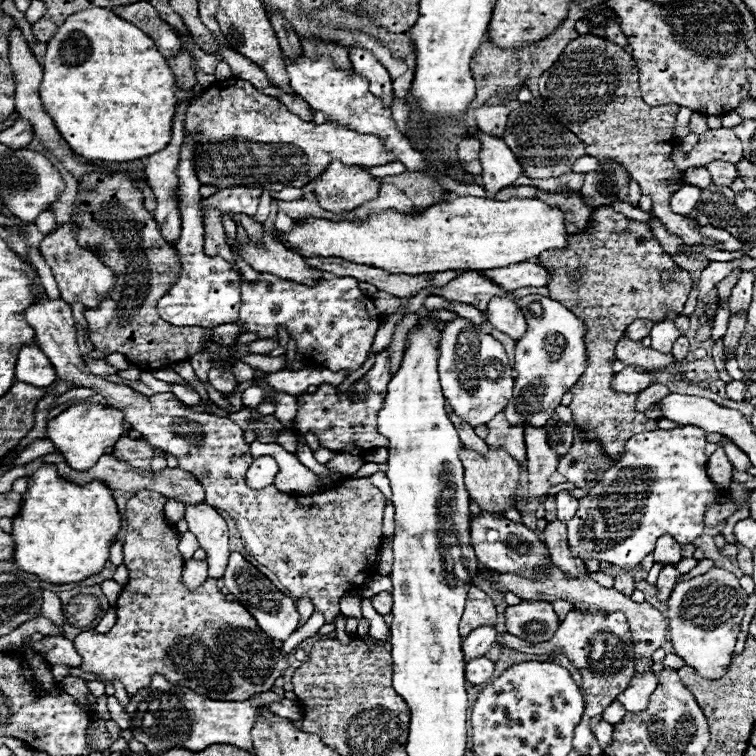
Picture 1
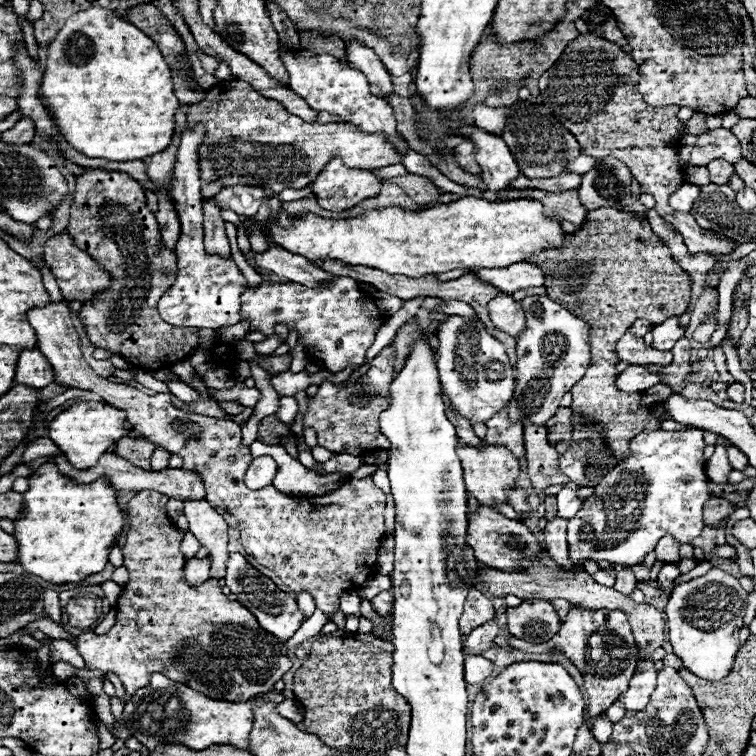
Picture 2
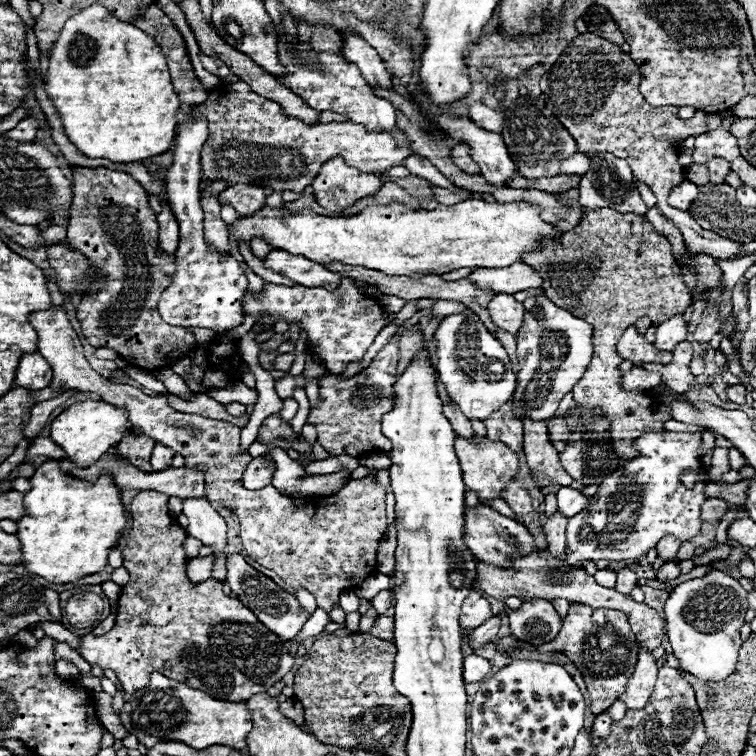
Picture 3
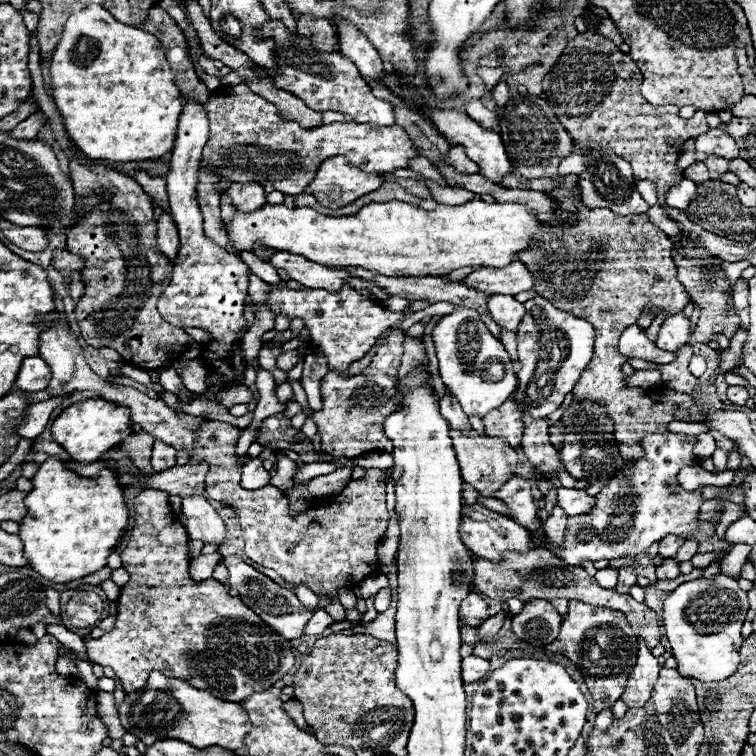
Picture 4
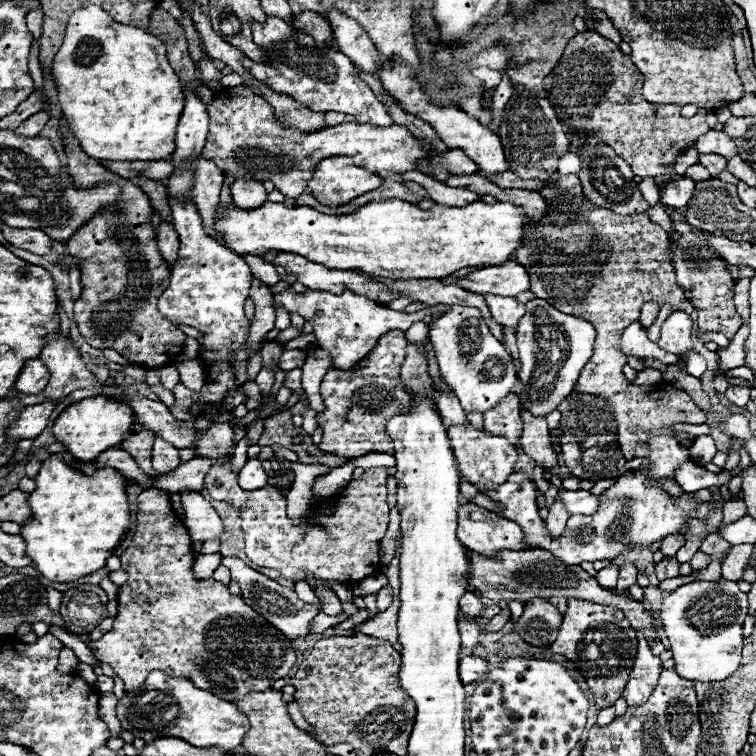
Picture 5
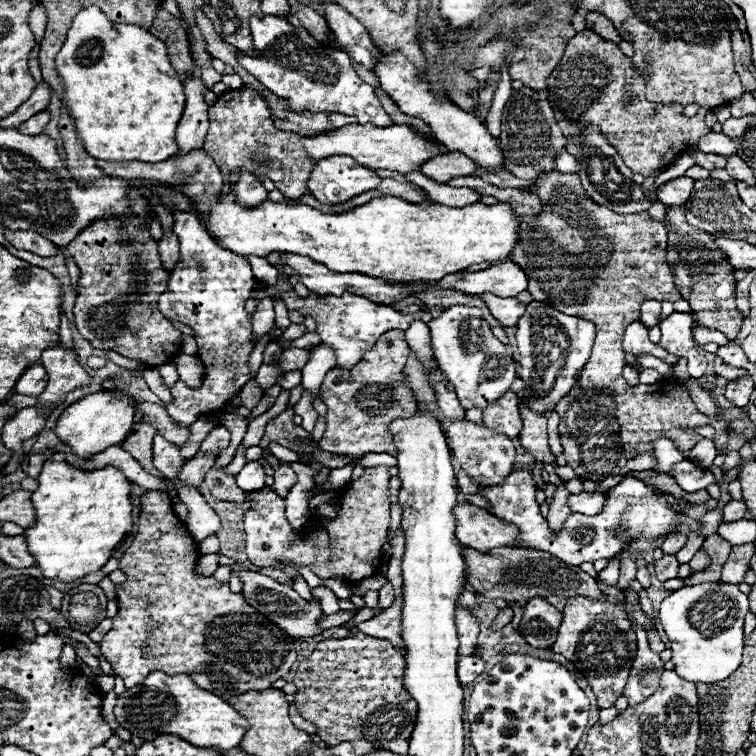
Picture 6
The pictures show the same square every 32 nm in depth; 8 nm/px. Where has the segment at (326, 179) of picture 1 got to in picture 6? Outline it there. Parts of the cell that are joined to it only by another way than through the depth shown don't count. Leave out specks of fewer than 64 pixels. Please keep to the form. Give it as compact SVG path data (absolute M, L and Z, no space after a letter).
M330 156L316 162L308 188L318 202L334 206L378 188L380 182L376 172L360 168L350 156Z

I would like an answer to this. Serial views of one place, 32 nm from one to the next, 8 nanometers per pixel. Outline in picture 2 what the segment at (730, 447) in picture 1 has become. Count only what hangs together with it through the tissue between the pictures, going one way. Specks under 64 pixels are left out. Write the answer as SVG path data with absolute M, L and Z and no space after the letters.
M726 446L726 452L728 452L728 458L730 458L730 464L732 464L732 468L734 470L744 470L744 468L748 468L750 464L748 464L748 458L744 456L744 452L740 452L736 446Z

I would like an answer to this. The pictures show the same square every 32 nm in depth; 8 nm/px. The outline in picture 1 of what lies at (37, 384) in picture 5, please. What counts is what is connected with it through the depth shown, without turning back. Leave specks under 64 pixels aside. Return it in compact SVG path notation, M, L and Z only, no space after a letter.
M24 344L16 362L16 380L26 382L38 388L46 388L56 380L56 372L50 360L36 348L36 344Z

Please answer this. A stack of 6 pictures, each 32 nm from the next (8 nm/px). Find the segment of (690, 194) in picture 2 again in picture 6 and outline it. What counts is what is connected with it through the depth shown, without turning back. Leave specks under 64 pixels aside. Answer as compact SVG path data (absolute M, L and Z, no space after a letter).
M680 176L658 186L658 200L666 206L684 206L694 188L694 180Z

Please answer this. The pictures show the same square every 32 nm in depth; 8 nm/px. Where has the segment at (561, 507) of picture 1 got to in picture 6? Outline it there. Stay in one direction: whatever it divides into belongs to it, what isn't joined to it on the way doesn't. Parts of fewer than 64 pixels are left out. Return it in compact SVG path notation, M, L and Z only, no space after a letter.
M580 492L568 496L568 506L572 512L580 514L598 514L604 504L604 494L598 492Z

